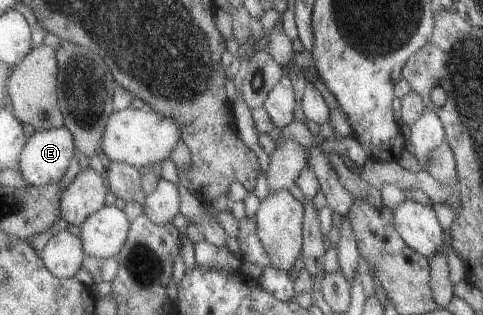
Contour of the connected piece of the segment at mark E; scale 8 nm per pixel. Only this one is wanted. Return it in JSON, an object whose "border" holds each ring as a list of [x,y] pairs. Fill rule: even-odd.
{"border":[[[66,125],[60,128],[35,131],[28,138],[26,146],[22,148],[22,152],[18,156],[18,172],[28,185],[40,187],[60,182],[64,178],[64,174],[68,172],[72,160],[77,156],[76,151],[75,136]]]}

